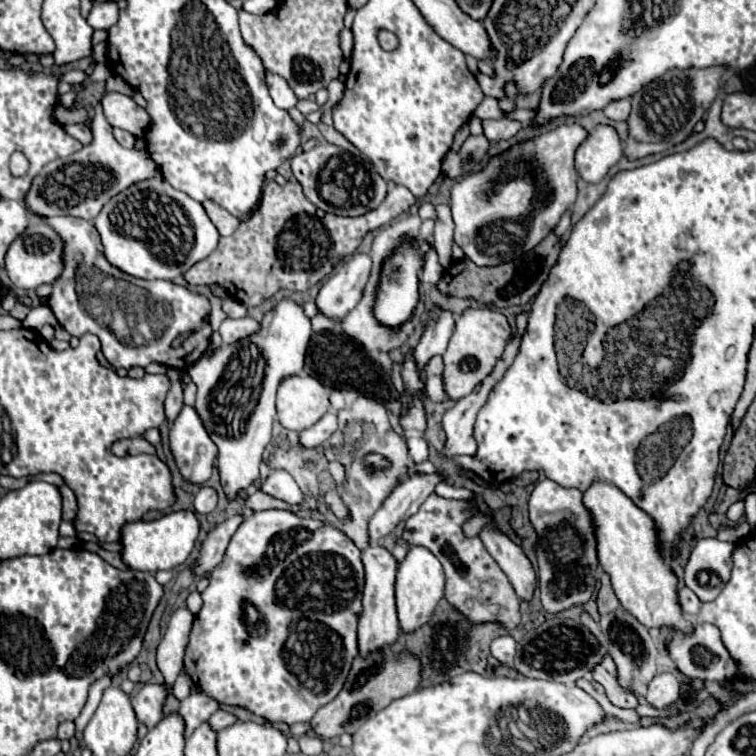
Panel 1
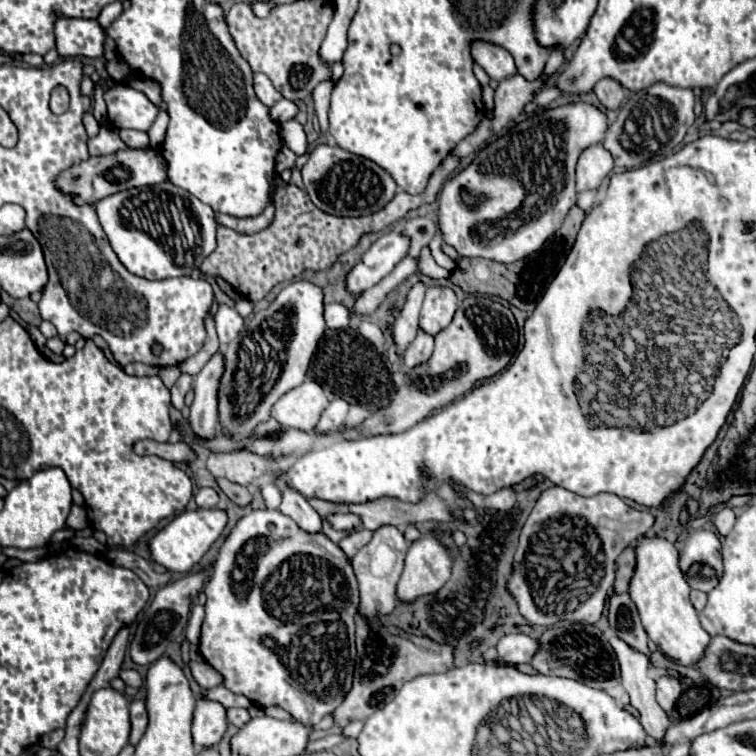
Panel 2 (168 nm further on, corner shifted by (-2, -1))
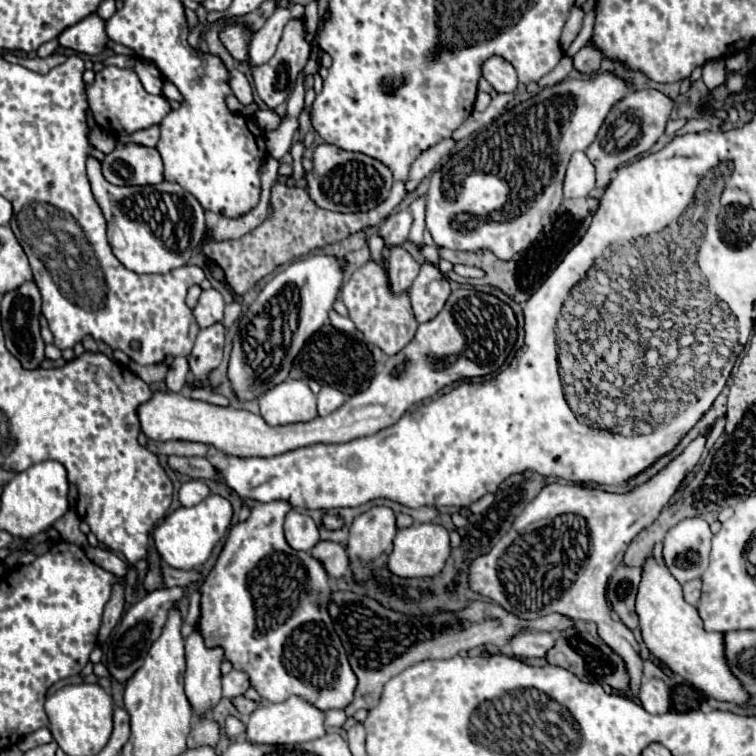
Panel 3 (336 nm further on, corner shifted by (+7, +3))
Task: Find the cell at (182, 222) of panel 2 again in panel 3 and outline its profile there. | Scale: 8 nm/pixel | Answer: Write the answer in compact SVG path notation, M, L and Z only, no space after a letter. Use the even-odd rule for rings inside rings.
M94 157L88 159L88 179L92 185L92 193L98 199L100 207L104 211L106 223L108 223L108 243L124 267L128 267L130 271L136 271L136 273L168 273L190 261L190 257L194 255L194 249L198 247L198 243L206 231L204 211L202 211L202 205L196 201L196 197L186 193L178 183L170 183L170 181L162 181L158 185L146 185L146 187L110 185L102 177L100 163Z

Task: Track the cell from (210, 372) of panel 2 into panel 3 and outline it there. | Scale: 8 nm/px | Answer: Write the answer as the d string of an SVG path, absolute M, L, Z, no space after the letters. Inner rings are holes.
M214 323L206 329L200 329L194 349L190 353L190 369L194 375L194 381L200 385L208 379L208 373L216 369L222 361L222 347L224 347L224 325Z

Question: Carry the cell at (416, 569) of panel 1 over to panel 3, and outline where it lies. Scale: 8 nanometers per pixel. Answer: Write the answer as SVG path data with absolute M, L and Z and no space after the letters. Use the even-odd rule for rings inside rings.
M420 523L398 529L394 537L394 549L388 557L388 567L398 577L432 577L438 575L450 555L448 529L436 523Z

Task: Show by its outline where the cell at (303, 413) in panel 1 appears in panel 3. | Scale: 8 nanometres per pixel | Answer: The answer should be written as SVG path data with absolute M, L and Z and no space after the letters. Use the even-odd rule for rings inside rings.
M286 379L260 395L260 415L272 427L314 419L316 395L304 381Z

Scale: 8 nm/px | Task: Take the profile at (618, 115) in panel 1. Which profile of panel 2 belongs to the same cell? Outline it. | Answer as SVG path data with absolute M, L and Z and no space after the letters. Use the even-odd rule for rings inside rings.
M601 79L595 85L595 95L607 111L615 111L621 107L621 103L625 99L625 89L613 79Z

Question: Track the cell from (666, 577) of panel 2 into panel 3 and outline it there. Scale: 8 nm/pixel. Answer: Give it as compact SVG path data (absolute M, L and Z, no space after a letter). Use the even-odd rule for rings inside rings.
M652 557L652 559L648 559L644 563L642 583L638 587L638 597L636 597L636 613L640 617L640 629L642 629L642 637L644 637L646 647L650 649L650 653L656 659L660 659L664 665L668 665L672 669L672 673L684 677L688 683L692 683L696 689L704 691L708 697L712 697L716 701L728 701L728 703L734 703L738 707L748 705L750 693L740 683L740 679L734 677L734 673L730 671L730 667L726 663L724 633L710 633L710 631L704 629L704 623L702 623L702 617L698 615L698 609L694 605L690 605L690 603L684 601L684 597L682 597L682 585L664 567L664 561L656 561Z

